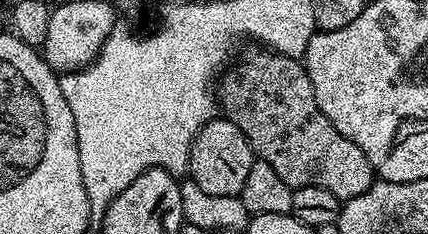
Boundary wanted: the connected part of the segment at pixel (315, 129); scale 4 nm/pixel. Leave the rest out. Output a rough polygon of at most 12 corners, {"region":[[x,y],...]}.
{"region":[[248,53],[216,88],[221,115],[291,190],[343,202],[374,184],[328,122],[305,67]]}

